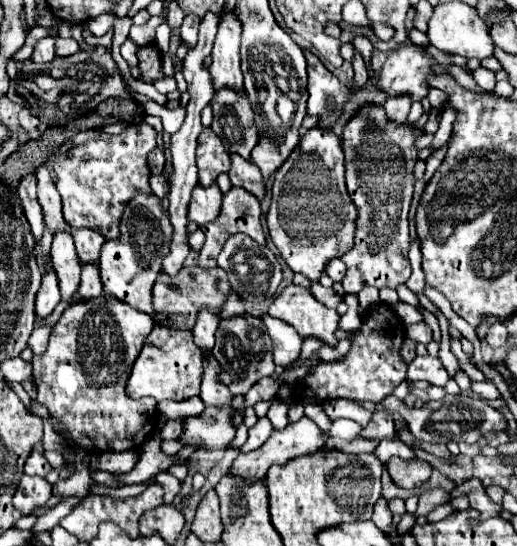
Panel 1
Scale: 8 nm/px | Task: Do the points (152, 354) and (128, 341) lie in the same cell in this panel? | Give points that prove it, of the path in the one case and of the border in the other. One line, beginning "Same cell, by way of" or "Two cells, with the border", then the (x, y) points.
Two cells, with the border (156, 324), (151, 333), (149, 333), (146, 343), (143, 345), (134, 367), (131, 369), (126, 385)

